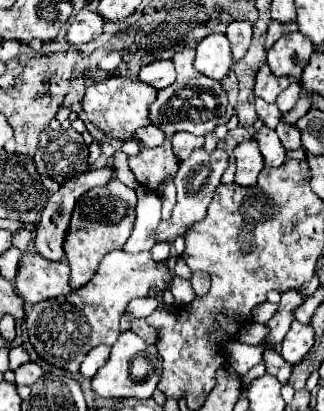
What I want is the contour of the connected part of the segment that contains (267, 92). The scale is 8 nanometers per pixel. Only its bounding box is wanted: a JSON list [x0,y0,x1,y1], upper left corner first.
[255,64,289,104]

